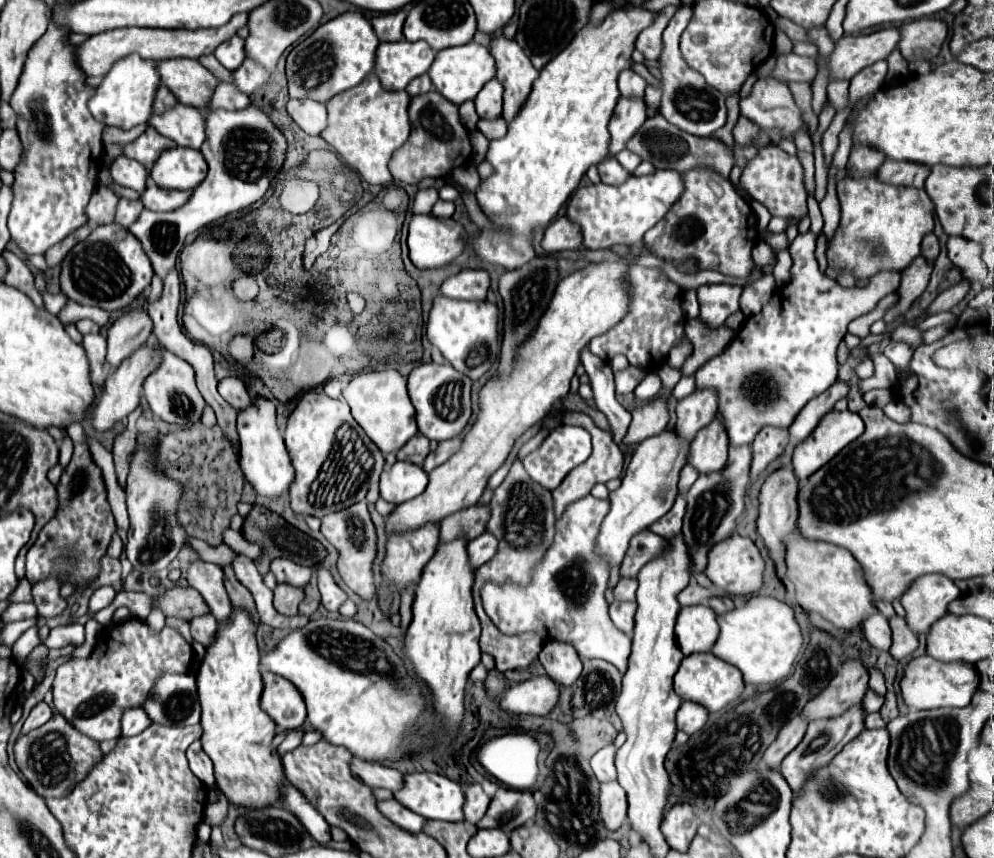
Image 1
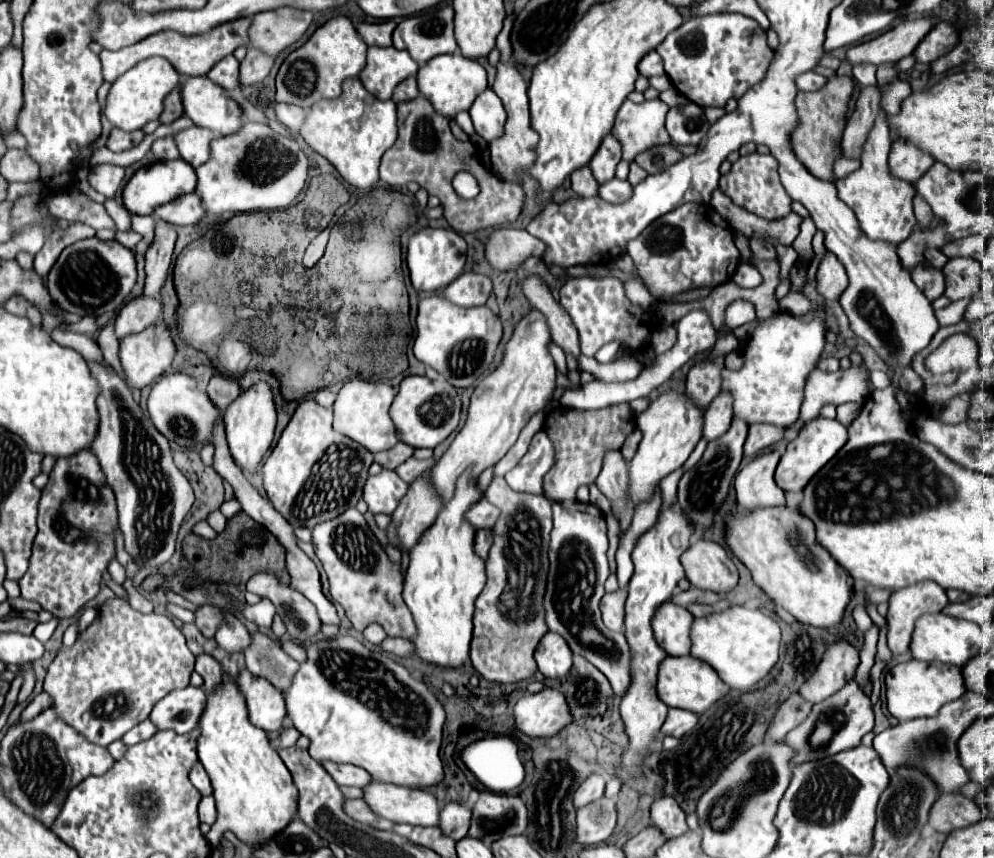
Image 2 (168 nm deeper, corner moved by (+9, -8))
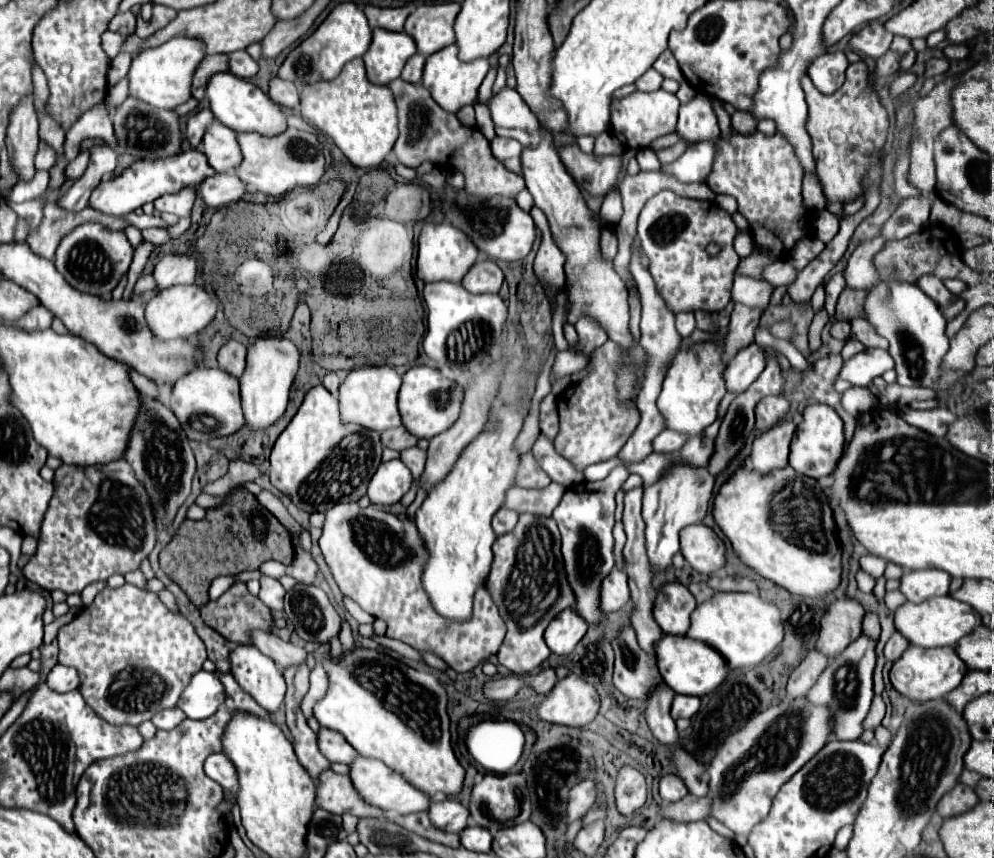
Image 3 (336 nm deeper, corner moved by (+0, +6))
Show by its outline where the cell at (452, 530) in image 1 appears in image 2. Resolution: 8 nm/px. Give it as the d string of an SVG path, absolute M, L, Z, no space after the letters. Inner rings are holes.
M485 497L481 501L477 501L471 511L467 513L467 519L477 527L477 529L485 529L485 527L493 527L493 523L497 521L497 507L493 507Z

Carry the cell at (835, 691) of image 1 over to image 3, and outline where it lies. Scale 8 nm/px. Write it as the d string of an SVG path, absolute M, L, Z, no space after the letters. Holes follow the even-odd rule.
M852 599L834 601L822 617L816 649L828 659L836 659L850 643L862 635L864 609Z

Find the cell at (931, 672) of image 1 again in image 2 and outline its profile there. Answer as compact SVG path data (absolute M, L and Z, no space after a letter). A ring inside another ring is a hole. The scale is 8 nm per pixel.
M917 659L895 665L885 677L885 687L887 687L887 709L899 721L917 719L917 717L933 717L939 713L939 709L945 703L959 699L967 691L959 667L949 667L941 663L925 663Z

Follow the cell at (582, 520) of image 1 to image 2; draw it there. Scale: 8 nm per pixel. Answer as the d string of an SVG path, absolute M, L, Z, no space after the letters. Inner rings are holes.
M581 501L553 503L553 529L549 549L549 579L545 593L545 611L549 631L559 633L573 653L589 659L609 679L617 697L629 689L629 645L623 633L609 631L599 613L599 599L603 597L603 583L609 577L607 565L607 527L603 513Z

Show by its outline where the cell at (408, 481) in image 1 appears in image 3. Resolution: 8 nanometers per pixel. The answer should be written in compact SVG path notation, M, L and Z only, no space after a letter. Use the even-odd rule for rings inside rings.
M400 459L380 463L376 473L368 483L368 497L372 503L392 505L402 499L402 495L412 485L412 473Z

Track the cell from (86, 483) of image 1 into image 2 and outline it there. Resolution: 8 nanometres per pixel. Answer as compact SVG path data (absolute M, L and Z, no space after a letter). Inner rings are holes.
M79 451L73 457L57 459L53 471L49 473L49 483L41 491L39 501L39 533L33 543L31 565L23 579L19 581L21 597L37 601L43 609L51 611L55 617L75 617L85 603L89 603L101 587L103 571L115 557L115 529L117 523L117 503L113 489L105 483L105 475L99 467L97 457L91 451Z

